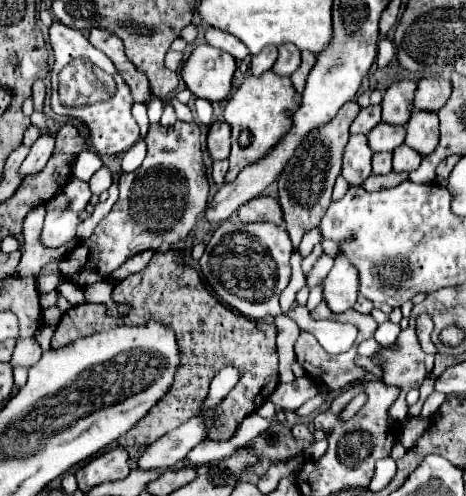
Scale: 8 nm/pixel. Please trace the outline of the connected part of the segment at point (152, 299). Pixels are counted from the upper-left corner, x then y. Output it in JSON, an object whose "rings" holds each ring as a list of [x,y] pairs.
{"rings":[[[178,251],[154,253],[150,263],[124,281],[120,281],[112,291],[112,301],[128,305],[130,311],[120,319],[124,325],[138,325],[148,319],[156,319],[174,329],[180,345],[180,367],[170,391],[154,405],[154,411],[140,419],[118,445],[142,443],[150,445],[156,437],[164,435],[160,429],[176,429],[190,417],[200,413],[200,405],[208,395],[208,385],[212,377],[222,367],[240,369],[240,381],[228,393],[220,405],[220,427],[212,431],[212,439],[228,439],[238,423],[256,411],[278,385],[278,353],[276,353],[276,327],[266,321],[250,321],[242,315],[232,313],[226,305],[214,299],[202,285],[194,267],[184,265]]]}

